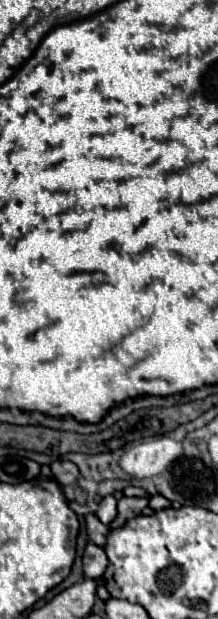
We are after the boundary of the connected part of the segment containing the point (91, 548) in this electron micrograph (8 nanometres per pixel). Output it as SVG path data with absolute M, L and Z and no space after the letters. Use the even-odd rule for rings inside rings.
M90 543L84 551L84 575L90 579L100 579L106 571L106 565L108 565L108 559L104 549Z

